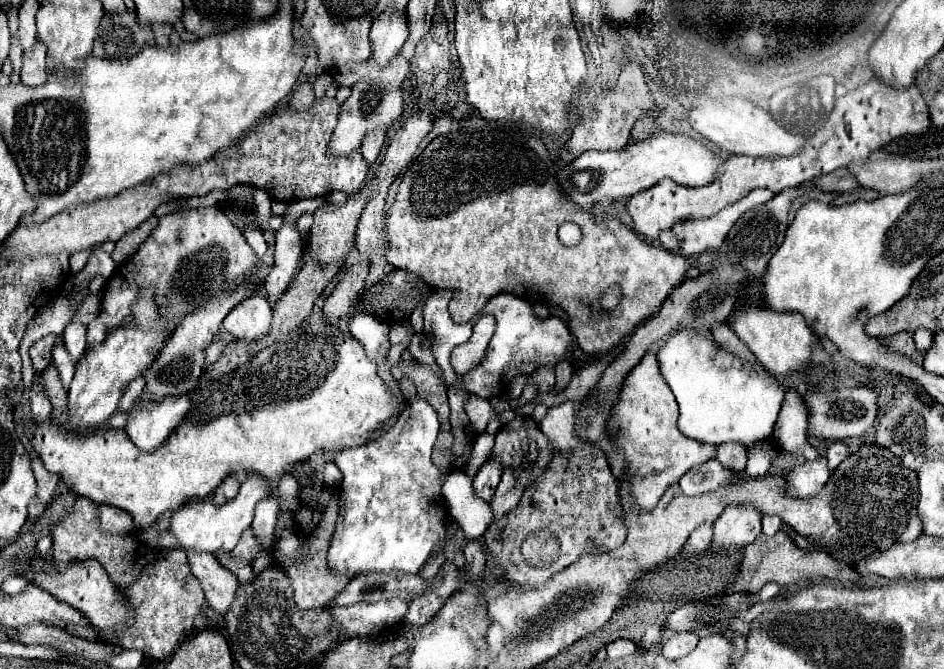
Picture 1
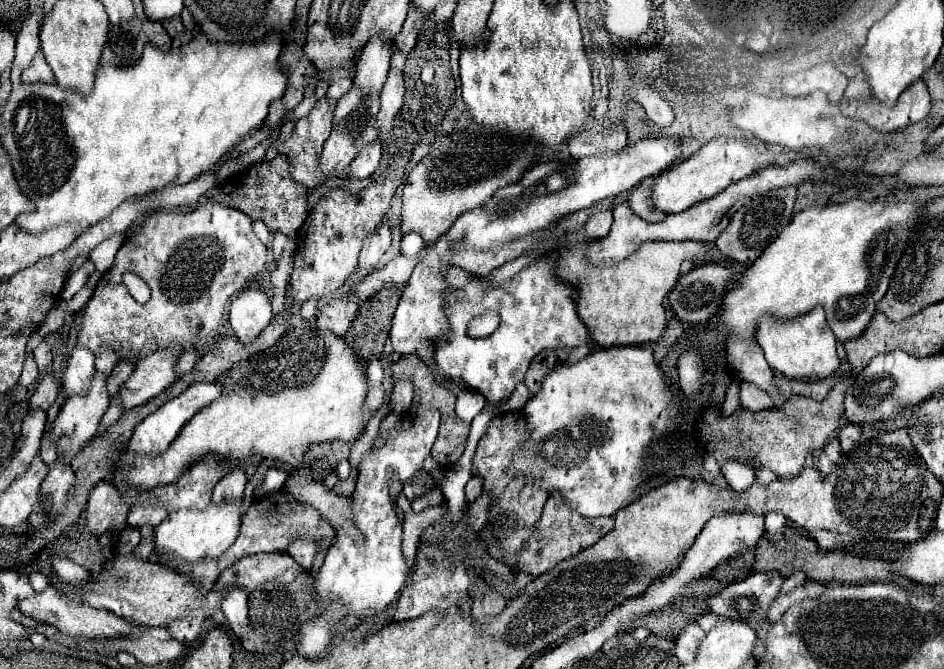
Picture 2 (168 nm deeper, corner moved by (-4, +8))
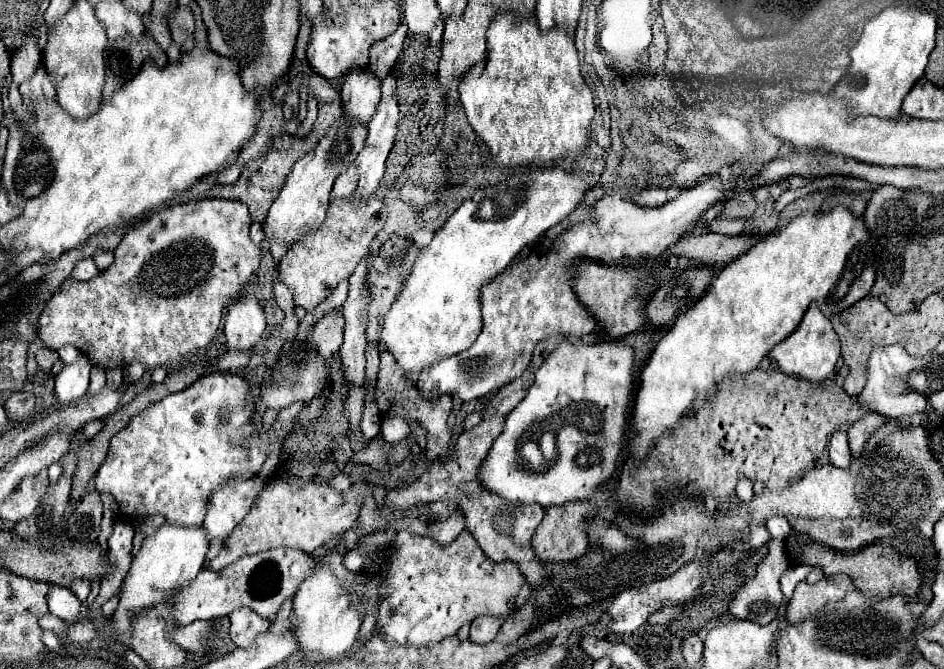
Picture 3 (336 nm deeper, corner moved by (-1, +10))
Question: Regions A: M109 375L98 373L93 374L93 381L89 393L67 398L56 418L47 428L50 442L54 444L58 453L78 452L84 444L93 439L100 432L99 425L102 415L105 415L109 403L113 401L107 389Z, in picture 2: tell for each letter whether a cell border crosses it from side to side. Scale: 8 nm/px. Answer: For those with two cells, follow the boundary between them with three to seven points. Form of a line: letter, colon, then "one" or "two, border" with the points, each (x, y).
A: one

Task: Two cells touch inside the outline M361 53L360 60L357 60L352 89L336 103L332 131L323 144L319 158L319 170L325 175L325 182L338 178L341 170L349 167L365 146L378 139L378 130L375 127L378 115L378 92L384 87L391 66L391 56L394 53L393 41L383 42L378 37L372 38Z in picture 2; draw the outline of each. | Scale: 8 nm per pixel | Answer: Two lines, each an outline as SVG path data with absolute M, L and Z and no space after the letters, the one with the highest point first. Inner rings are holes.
M378 37L369 40L356 64L353 85L363 97L378 94L384 87L394 53L393 41L383 42Z
M353 85L352 89L337 101L332 131L323 144L322 154L319 158L319 170L325 175L325 182L338 178L341 170L349 167L352 160L358 157L358 153L361 153L365 146L377 141L376 115L378 115L378 94L363 97L358 86Z

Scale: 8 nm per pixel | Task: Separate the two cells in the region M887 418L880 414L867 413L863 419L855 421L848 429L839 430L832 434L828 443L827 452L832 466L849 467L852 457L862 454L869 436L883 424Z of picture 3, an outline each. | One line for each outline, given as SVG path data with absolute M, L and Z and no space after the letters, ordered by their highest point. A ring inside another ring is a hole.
M867 413L863 419L855 421L846 429L848 437L848 446L852 457L858 457L862 454L866 442L869 441L869 436L883 424L887 422L887 418L880 414Z
M846 429L839 430L832 434L828 443L827 452L832 466L845 468L849 467L852 455L848 446Z

